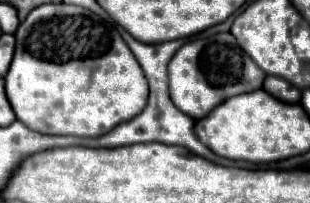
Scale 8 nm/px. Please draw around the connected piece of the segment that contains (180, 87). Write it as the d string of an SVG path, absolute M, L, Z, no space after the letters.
M230 32L186 42L170 60L168 76L172 102L178 106L178 110L192 116L194 120L204 118L212 108L236 94L258 90L266 78L266 74L262 74L262 70L254 66L252 58L238 50L238 44L234 42L234 36Z

